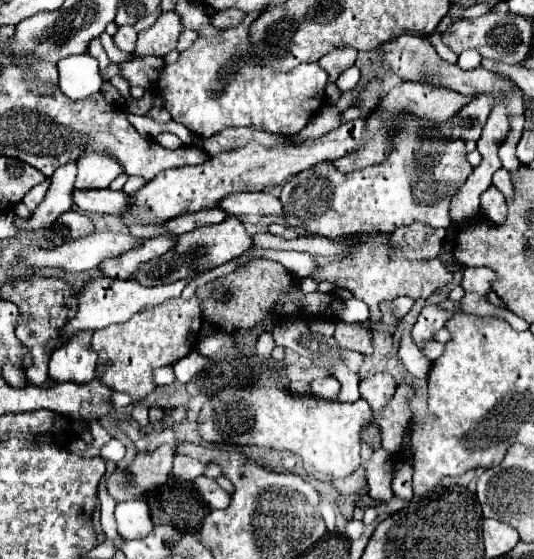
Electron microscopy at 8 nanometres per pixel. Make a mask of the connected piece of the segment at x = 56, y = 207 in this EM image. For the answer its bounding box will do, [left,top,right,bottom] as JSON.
[17,162,77,230]

